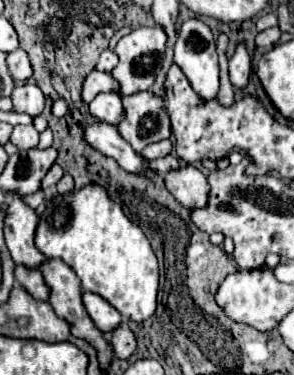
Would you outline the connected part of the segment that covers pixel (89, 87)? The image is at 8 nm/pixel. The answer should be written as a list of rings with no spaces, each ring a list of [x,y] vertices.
[[[91,72],[81,88],[81,100],[89,104],[99,92],[117,92],[117,82],[107,72]]]

